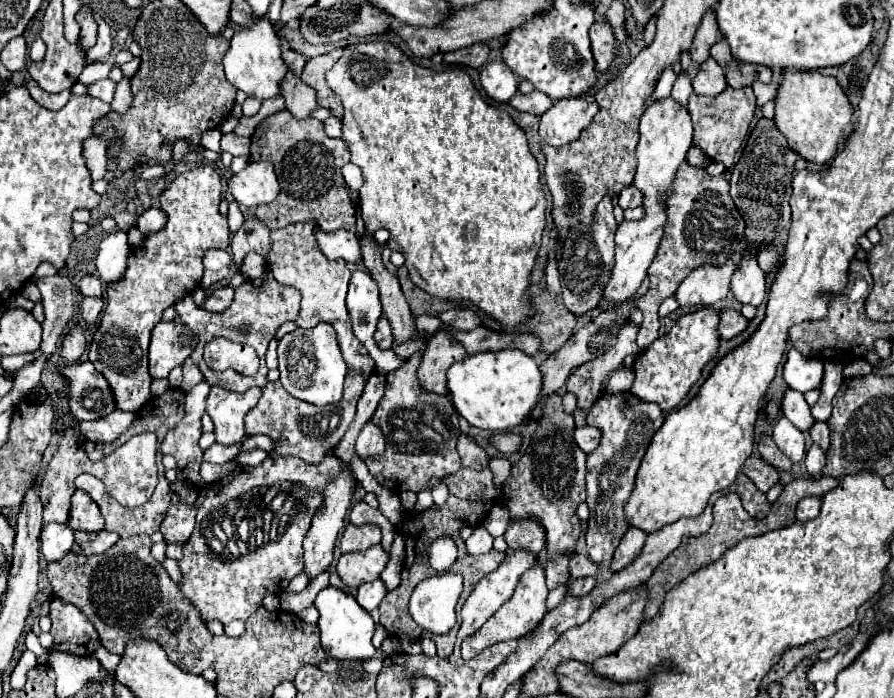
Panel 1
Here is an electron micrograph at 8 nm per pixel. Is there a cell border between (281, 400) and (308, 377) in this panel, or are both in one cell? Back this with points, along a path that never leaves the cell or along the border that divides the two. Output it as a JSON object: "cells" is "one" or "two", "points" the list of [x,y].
{"cells":"two","points":[[279,381],[286,389],[286,392],[294,398],[319,407],[327,407],[341,402],[345,377],[349,370]]}

